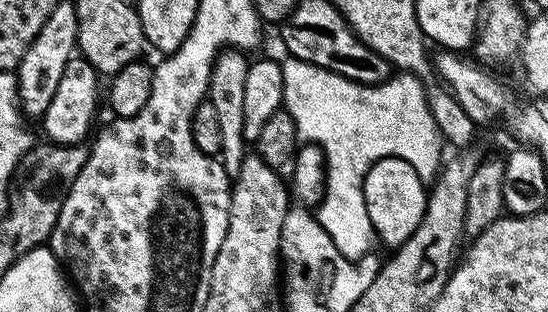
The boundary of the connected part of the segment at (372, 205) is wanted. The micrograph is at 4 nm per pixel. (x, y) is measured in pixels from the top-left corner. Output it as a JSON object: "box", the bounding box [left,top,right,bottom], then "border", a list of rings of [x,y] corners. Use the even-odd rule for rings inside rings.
{"box":[366,159,428,249],"border":[[[381,159],[370,166],[366,175],[366,208],[368,217],[374,226],[375,236],[397,249],[402,243],[408,241],[416,227],[424,217],[428,187],[425,182],[414,181],[418,179],[416,169],[408,165],[403,159]],[[411,179],[414,183],[409,183]]]}

